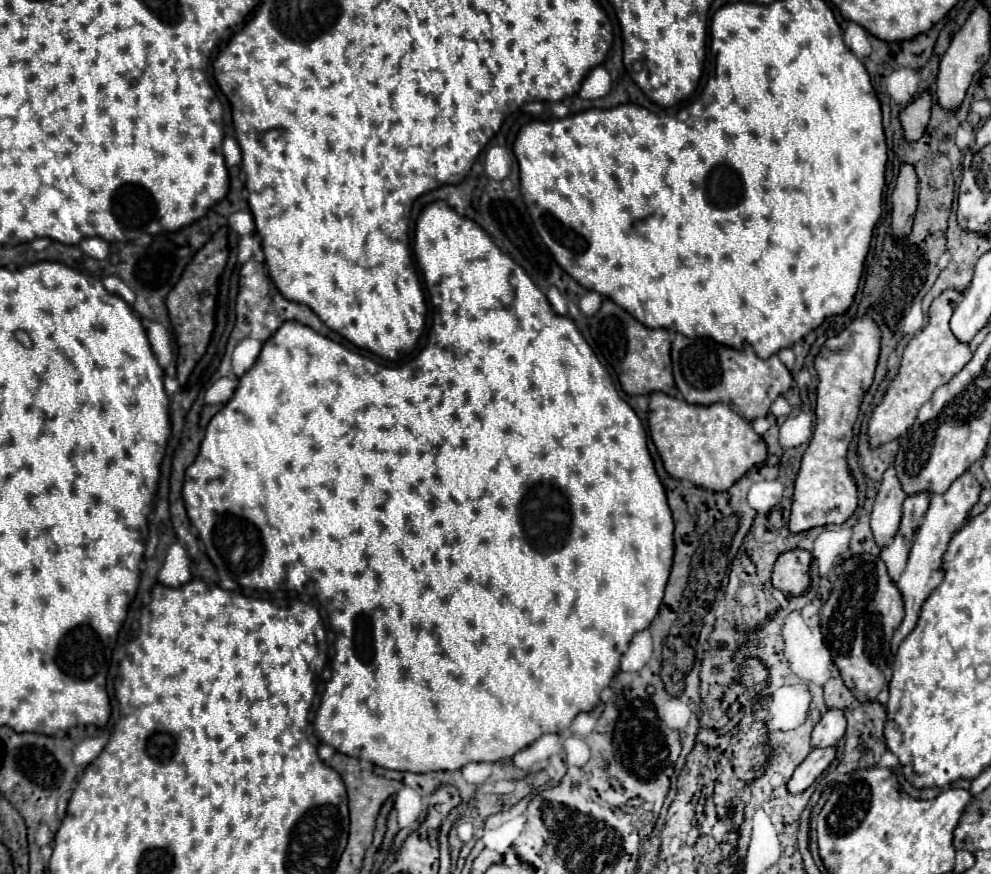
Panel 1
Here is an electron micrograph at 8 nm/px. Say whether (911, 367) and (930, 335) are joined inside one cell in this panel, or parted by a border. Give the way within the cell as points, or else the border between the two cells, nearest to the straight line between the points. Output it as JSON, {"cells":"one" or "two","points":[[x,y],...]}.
{"cells":"one","points":[[921,352]]}

